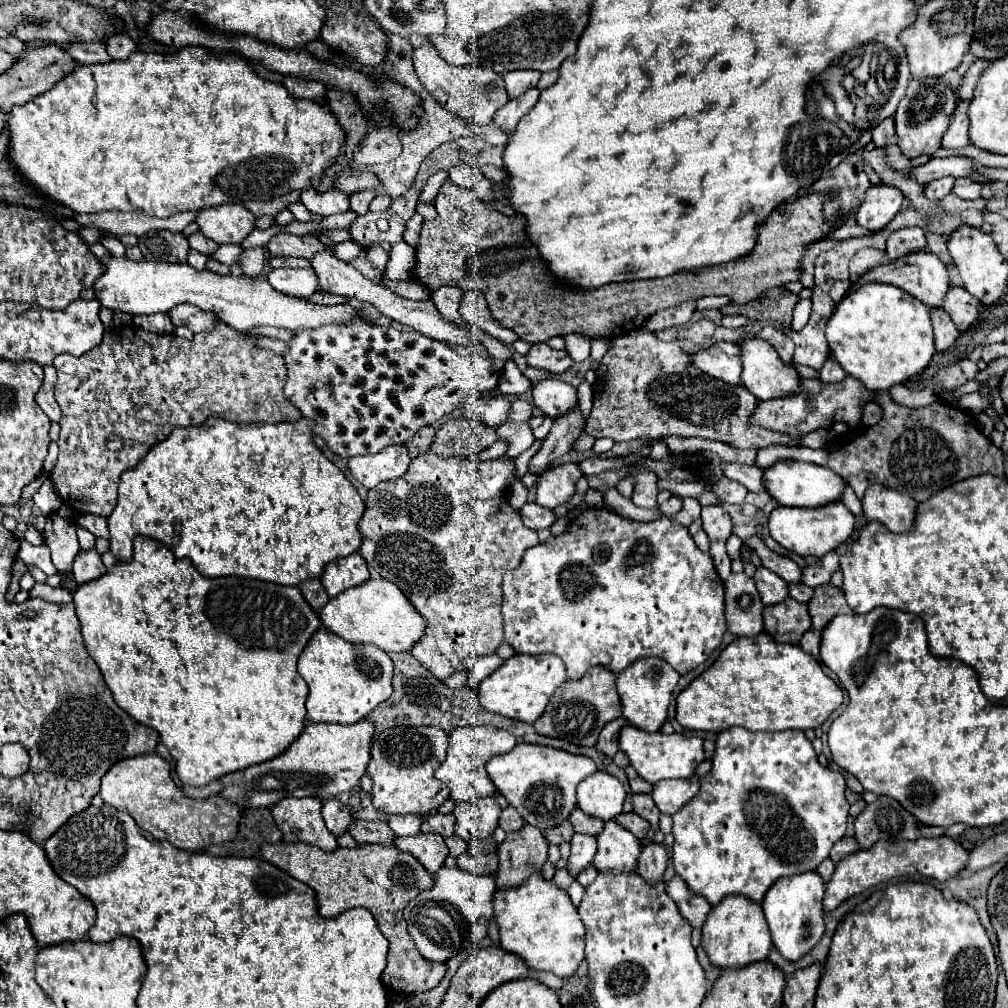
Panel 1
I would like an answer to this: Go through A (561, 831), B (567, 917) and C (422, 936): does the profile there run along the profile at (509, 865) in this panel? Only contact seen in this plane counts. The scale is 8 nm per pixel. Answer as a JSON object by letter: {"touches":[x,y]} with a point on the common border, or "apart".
{"A":{"touches":[545,838]},"B":{"touches":[520,884]},"C":{"touches":[495,882]}}

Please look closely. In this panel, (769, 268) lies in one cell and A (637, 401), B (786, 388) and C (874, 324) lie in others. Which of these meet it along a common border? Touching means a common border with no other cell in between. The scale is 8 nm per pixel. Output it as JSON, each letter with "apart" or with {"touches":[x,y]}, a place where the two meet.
{"A":{"touches":[627,332]},"B":"apart","C":"apart"}

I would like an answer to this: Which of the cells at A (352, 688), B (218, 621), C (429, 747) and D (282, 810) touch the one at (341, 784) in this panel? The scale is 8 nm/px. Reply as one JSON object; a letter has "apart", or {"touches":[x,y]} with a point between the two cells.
{"A":{"touches":[335,722]},"B":{"touches":[265,761]},"C":{"touches":[370,754]},"D":{"touches":[300,797]}}

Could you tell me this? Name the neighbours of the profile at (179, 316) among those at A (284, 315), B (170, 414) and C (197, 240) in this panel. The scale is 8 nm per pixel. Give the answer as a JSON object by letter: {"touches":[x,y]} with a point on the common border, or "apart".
{"A":{"touches":[199,308]},"B":{"touches":[209,331]},"C":"apart"}

